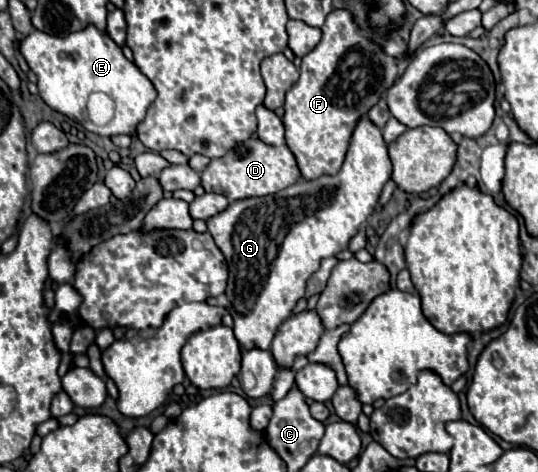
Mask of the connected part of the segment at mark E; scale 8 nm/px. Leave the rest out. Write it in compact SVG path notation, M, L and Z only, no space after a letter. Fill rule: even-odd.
M87 26L63 38L33 30L33 34L21 42L21 56L37 76L39 96L53 110L77 120L83 128L99 136L133 136L135 126L145 118L149 104L157 96L149 78L143 76L141 70L123 56L123 50L109 38L107 32L101 32L95 26ZM91 92L105 92L115 102L115 118L105 126L93 124L85 114L87 98Z

